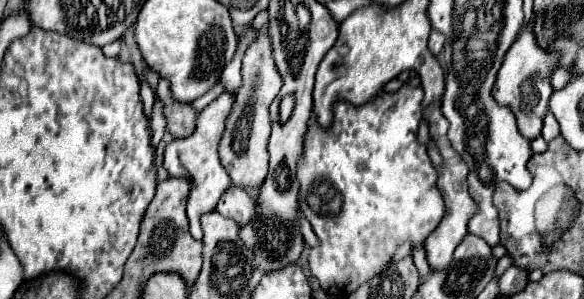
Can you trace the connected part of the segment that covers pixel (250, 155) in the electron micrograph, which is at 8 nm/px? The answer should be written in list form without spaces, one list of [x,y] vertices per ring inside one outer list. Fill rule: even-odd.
[[[261,27],[257,31],[255,41],[247,47],[243,55],[241,77],[243,77],[243,85],[237,89],[235,103],[225,121],[225,131],[219,141],[219,155],[233,183],[245,189],[259,189],[269,169],[269,153],[267,153],[267,139],[271,133],[269,103],[275,99],[275,95],[283,85],[283,77],[273,61],[273,47],[271,47],[271,37],[267,27]]]

